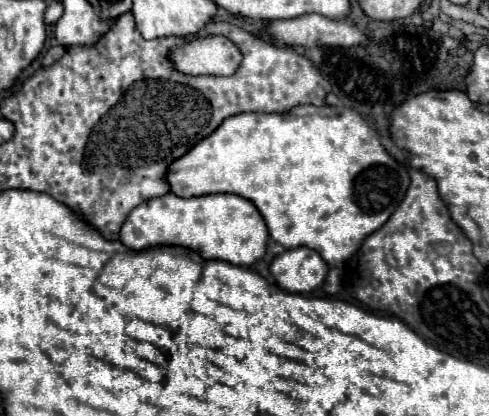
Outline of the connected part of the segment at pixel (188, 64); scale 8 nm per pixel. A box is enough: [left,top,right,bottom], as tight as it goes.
[172,37,240,75]

